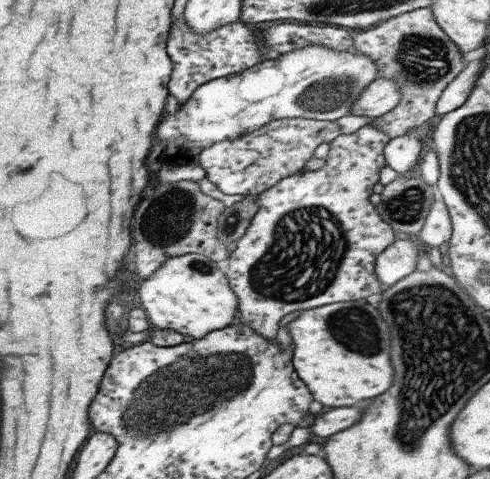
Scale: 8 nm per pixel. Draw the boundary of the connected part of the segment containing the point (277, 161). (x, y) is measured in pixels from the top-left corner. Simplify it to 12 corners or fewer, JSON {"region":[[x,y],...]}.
{"region":[[282,118],[200,155],[207,178],[256,196],[298,173],[336,122]]}

